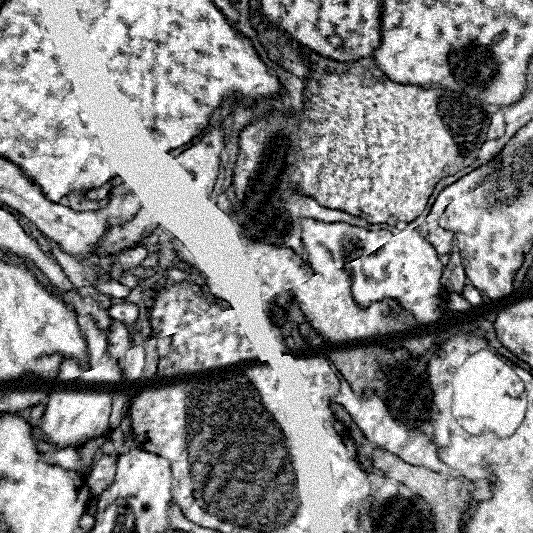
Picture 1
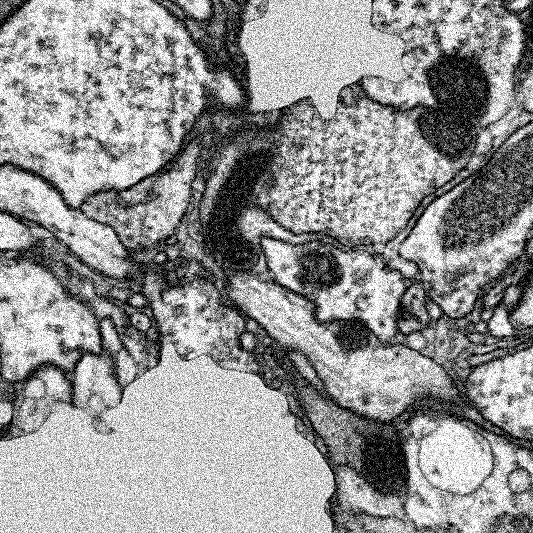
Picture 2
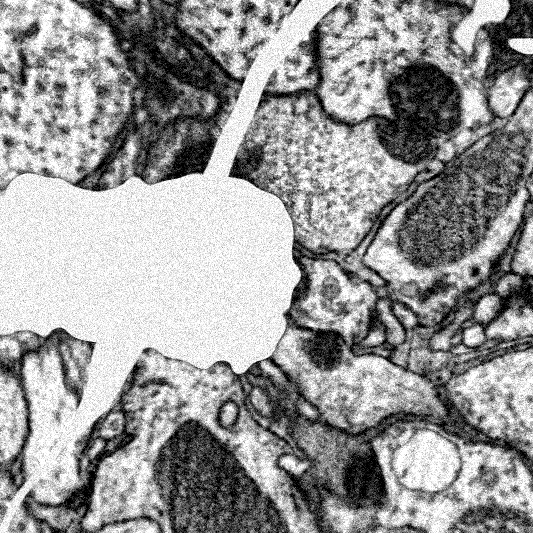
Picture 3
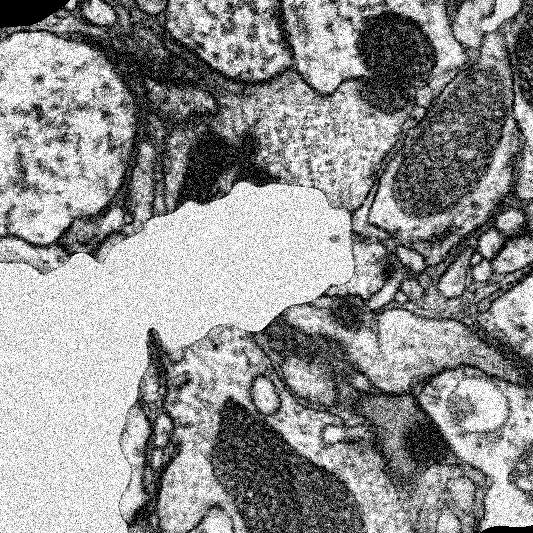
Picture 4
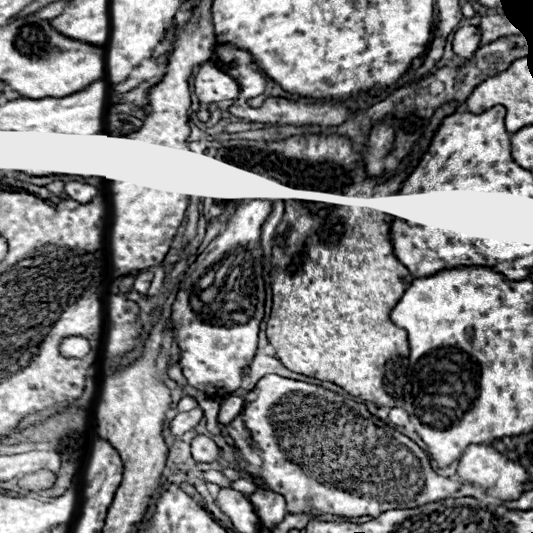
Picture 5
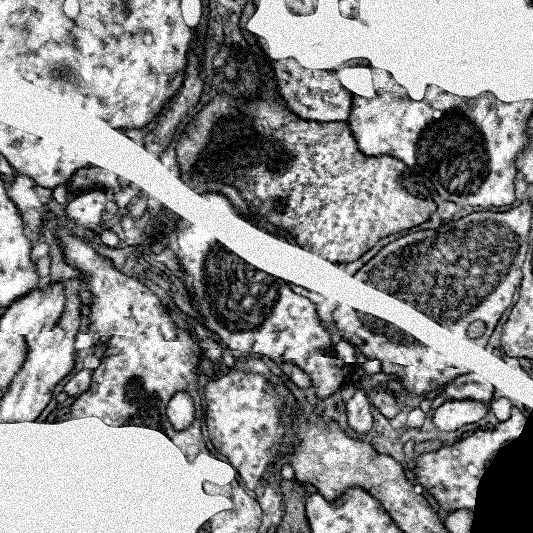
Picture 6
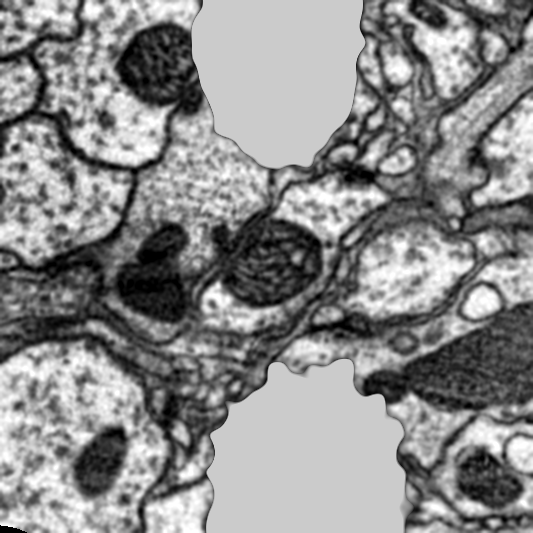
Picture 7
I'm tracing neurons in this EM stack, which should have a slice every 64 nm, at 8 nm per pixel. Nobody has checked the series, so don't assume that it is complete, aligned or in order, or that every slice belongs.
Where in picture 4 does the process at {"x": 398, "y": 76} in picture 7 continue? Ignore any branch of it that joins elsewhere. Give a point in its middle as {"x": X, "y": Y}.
{"x": 522, "y": 250}

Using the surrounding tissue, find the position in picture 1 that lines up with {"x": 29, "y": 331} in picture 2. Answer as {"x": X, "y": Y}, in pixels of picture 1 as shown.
{"x": 10, "y": 325}

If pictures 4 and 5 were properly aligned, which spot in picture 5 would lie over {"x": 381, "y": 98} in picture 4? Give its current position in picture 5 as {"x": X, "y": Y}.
{"x": 394, "y": 375}

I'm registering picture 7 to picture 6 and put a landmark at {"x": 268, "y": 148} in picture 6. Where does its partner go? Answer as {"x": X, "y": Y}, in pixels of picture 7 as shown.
{"x": 160, "y": 249}

